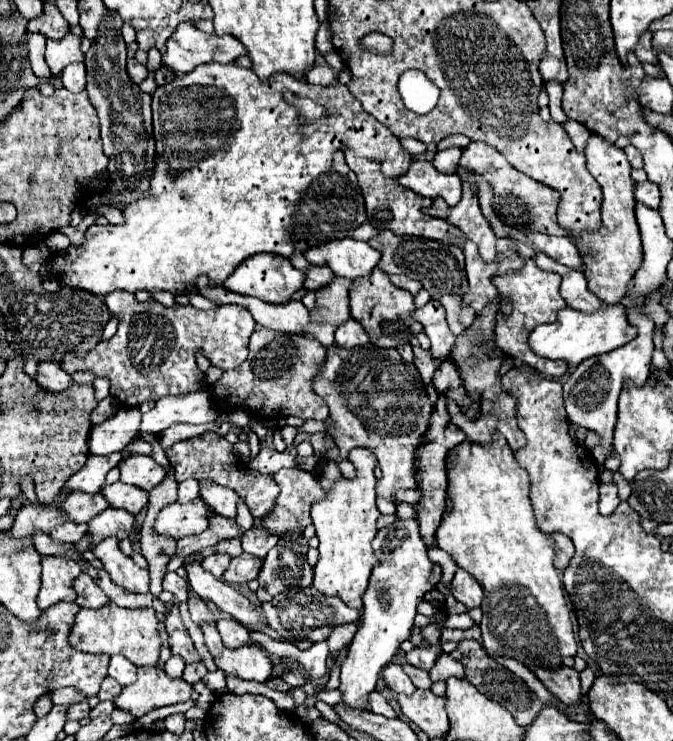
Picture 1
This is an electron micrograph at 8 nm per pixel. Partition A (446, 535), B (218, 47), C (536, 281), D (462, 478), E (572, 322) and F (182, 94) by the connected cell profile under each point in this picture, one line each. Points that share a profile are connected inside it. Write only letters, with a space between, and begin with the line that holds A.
A D
B
C
E
F

